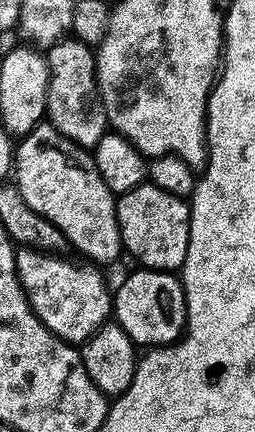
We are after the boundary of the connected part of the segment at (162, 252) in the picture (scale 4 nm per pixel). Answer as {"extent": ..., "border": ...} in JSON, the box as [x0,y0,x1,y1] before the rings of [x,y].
{"extent":[116,183,189,270],"border":[[[149,183],[140,184],[132,191],[121,194],[116,204],[123,250],[131,252],[141,268],[181,270],[188,255],[189,204],[183,198],[168,195],[168,191],[160,191],[160,187]]]}

